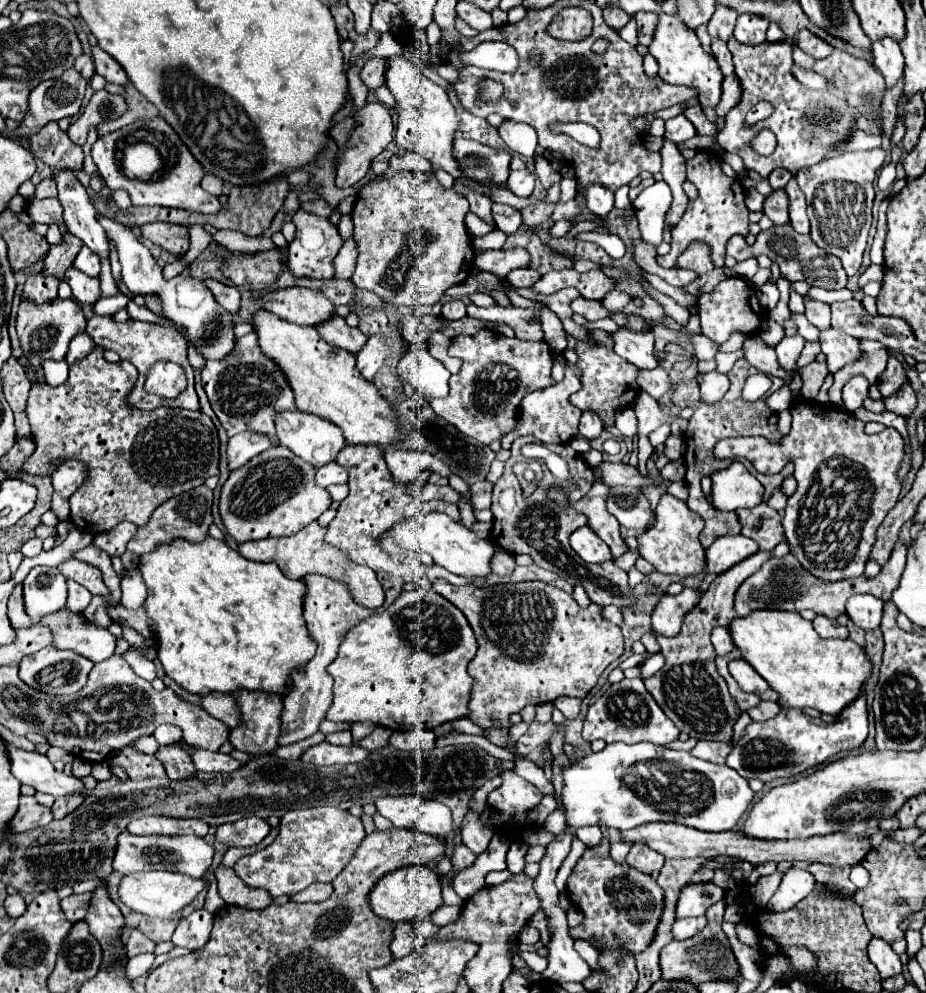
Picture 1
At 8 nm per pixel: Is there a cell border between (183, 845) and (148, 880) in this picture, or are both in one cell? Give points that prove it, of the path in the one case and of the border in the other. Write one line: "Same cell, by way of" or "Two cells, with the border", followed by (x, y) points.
Two cells, with the border (124, 876), (130, 875), (131, 873), (159, 870), (186, 873), (187, 875), (191, 875), (191, 877), (203, 878)

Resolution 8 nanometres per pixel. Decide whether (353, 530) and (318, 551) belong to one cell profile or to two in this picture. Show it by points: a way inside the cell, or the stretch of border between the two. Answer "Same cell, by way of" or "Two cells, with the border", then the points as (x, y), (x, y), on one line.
Two cells, with the border (328, 528), (326, 542), (346, 551), (350, 555), (351, 561), (366, 565), (375, 571), (385, 594), (383, 606)

